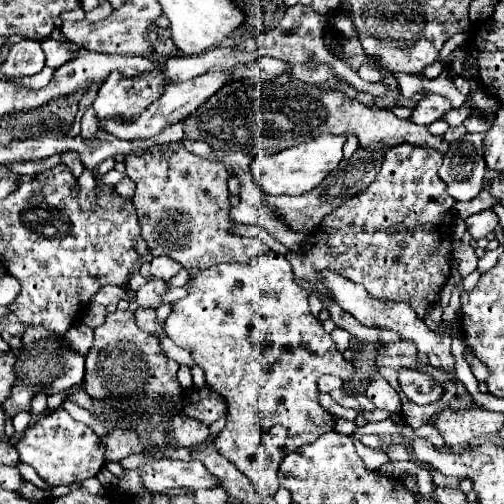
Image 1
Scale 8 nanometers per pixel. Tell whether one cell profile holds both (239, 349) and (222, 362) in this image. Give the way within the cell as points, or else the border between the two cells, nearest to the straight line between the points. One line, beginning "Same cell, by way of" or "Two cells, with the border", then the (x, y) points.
Same cell, by way of (231, 355)

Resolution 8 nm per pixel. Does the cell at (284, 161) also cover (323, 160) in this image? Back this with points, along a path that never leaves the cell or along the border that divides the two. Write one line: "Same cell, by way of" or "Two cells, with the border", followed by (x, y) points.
Same cell, by way of (304, 160)

